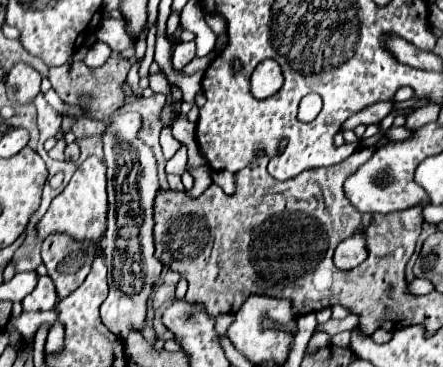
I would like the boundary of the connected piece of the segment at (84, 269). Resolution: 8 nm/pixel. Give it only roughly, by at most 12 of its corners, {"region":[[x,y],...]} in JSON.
{"region":[[65,233],[43,241],[43,263],[63,299],[87,277],[91,243]]}

